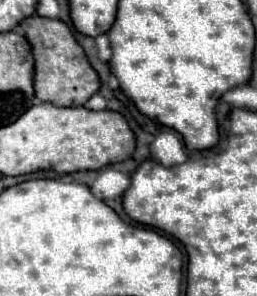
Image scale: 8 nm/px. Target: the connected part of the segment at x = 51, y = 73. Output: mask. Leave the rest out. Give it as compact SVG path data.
M30 16L22 24L24 36L32 44L32 54L36 60L34 74L34 90L36 98L50 102L54 106L84 106L90 96L94 96L100 88L98 72L88 62L82 46L76 42L72 30L62 20Z

